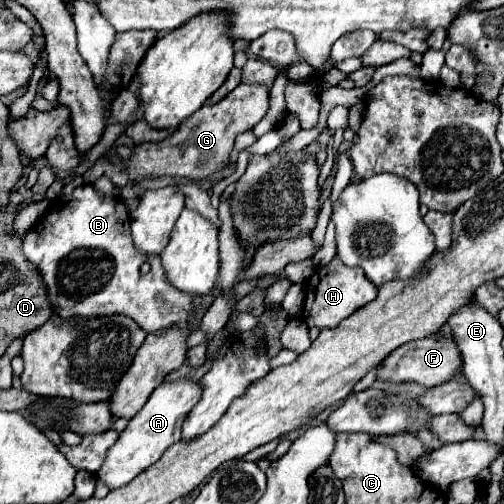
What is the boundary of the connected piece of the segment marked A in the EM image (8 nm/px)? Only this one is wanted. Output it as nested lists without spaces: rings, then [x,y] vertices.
[[[181,378],[157,386],[149,396],[147,404],[137,412],[137,416],[129,420],[127,428],[119,434],[115,446],[107,452],[107,460],[97,472],[97,478],[103,480],[109,488],[119,488],[131,482],[139,472],[149,468],[153,462],[157,462],[171,444],[181,440],[181,424],[185,416],[191,412],[191,408],[197,404],[197,400],[201,400],[199,380]]]

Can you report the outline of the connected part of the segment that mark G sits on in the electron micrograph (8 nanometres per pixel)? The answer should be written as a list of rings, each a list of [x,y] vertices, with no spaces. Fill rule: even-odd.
[[[239,84],[233,92],[229,92],[221,102],[217,104],[205,104],[199,108],[189,120],[185,120],[175,132],[171,132],[165,140],[161,142],[143,142],[133,148],[131,158],[125,162],[129,168],[129,178],[139,180],[143,176],[183,176],[191,180],[211,180],[217,172],[229,166],[231,162],[231,152],[235,146],[235,138],[243,132],[249,132],[269,110],[269,88],[265,84]]]

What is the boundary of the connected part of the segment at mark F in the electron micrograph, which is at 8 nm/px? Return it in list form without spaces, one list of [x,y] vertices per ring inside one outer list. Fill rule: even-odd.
[[[437,334],[437,336],[413,340],[391,352],[381,364],[379,378],[391,382],[419,382],[427,388],[433,388],[437,384],[449,382],[451,378],[457,376],[457,372],[461,372],[461,352],[457,352],[457,342],[453,340],[453,336]]]

